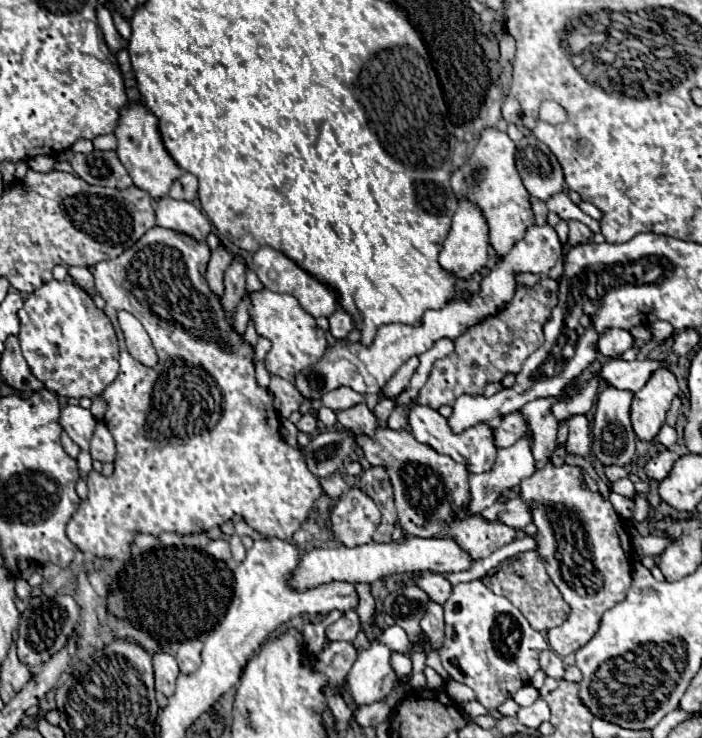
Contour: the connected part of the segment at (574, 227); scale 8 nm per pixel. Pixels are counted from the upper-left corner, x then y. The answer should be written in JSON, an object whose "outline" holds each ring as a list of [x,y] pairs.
{"outline":[[[569,221],[569,243],[571,245],[587,243],[591,239],[593,239],[593,233],[589,231],[587,225],[583,225],[581,221]]]}

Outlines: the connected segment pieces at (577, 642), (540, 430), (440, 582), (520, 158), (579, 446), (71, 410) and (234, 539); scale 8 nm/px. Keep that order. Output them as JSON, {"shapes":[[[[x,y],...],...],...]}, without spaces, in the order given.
{"shapes":[[[[547,463],[545,469],[521,481],[519,493],[523,499],[535,503],[537,553],[547,563],[547,573],[559,587],[563,599],[571,605],[569,619],[547,633],[551,649],[561,657],[575,653],[595,635],[603,613],[625,599],[632,583],[632,542],[625,523],[599,493],[581,489],[581,481],[583,475],[579,467],[553,467]]],[[[559,395],[559,397],[545,397],[545,399],[535,399],[533,405],[525,405],[521,413],[527,417],[527,422],[533,437],[533,457],[537,463],[537,469],[547,463],[555,449],[555,439],[557,439],[557,419],[551,413],[551,407],[555,403],[567,403],[571,397],[569,395]]],[[[425,573],[421,577],[415,577],[415,581],[431,597],[431,601],[435,601],[439,605],[443,605],[451,595],[451,583],[443,575]]],[[[527,135],[517,143],[517,171],[525,189],[541,201],[563,191],[565,177],[557,157],[533,135]]],[[[573,415],[569,421],[569,437],[567,437],[567,453],[579,455],[589,461],[591,439],[589,439],[589,425],[585,415]]],[[[65,405],[65,407],[61,409],[59,423],[61,423],[63,431],[67,431],[67,435],[69,435],[81,449],[89,449],[89,439],[91,439],[93,429],[95,429],[95,419],[93,419],[93,415],[91,415],[89,409]]],[[[231,535],[229,543],[231,543],[231,553],[233,553],[233,559],[241,563],[241,561],[245,559],[245,547],[243,547],[243,543],[241,543],[241,537],[239,537],[239,535]]]]}

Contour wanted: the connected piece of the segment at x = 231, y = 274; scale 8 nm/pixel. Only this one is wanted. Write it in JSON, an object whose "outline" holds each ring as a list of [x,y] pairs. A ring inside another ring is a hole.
{"outline":[[[233,259],[233,263],[229,265],[229,269],[225,273],[225,295],[221,297],[221,305],[227,311],[229,319],[245,293],[245,271],[247,271],[247,267],[241,261]]]}

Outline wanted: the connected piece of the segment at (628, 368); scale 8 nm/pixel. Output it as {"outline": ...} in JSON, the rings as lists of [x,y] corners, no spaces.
{"outline":[[[649,357],[643,361],[611,359],[603,365],[601,377],[617,389],[629,389],[635,393],[635,389],[641,389],[659,367],[667,367],[667,363],[661,359],[649,359]]]}

